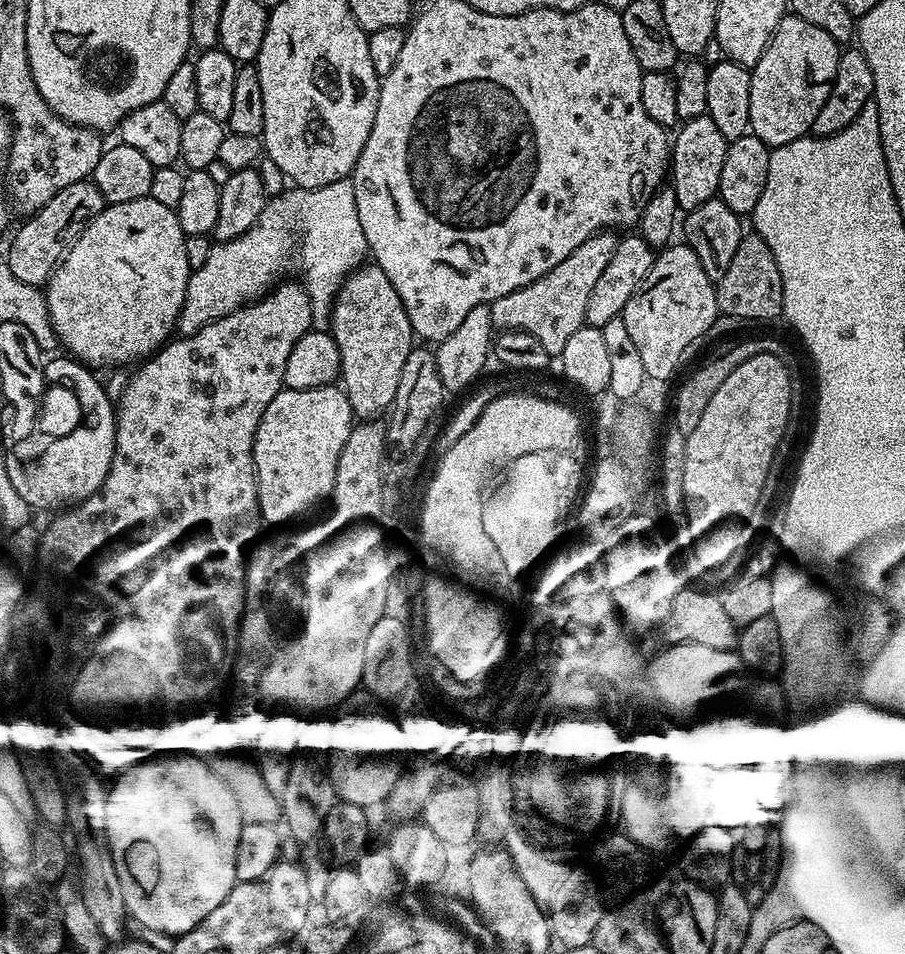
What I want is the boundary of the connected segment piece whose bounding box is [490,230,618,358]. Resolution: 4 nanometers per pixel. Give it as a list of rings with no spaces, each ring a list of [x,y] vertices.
[[[601,230],[586,238],[574,254],[562,258],[562,262],[558,262],[554,270],[542,274],[542,278],[493,300],[490,305],[493,325],[500,330],[517,328],[526,334],[534,334],[534,338],[546,346],[549,357],[559,357],[574,332],[586,324],[586,302],[590,302],[598,277],[606,270],[610,254],[614,254],[617,239],[615,231]]]

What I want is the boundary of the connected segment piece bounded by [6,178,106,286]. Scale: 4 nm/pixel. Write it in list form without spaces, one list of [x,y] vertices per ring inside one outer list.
[[[85,178],[58,190],[46,206],[31,213],[28,220],[16,233],[11,233],[12,241],[8,244],[6,262],[10,266],[10,274],[18,278],[18,282],[26,282],[37,286],[47,285],[52,272],[59,266],[76,239],[84,232],[87,224],[105,208],[105,202],[98,186],[91,179]]]

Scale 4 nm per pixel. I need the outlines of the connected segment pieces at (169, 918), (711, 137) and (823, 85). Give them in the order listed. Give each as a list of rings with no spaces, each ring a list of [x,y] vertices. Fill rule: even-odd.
[[[168,754],[163,758],[149,758],[143,764],[135,764],[133,768],[126,768],[113,779],[116,781],[110,784],[106,792],[106,834],[112,851],[112,861],[118,870],[118,882],[122,886],[122,898],[128,907],[128,915],[141,928],[164,932],[175,938],[194,930],[212,910],[222,904],[223,899],[237,884],[236,855],[238,854],[238,834],[242,827],[240,811],[226,782],[222,782],[222,778],[218,778],[215,770],[205,761],[203,764],[198,757],[188,755]]]
[[[706,114],[683,121],[676,134],[670,144],[670,186],[678,198],[679,211],[687,214],[719,193],[722,162],[726,162],[729,141]]]
[[[786,14],[778,22],[778,30],[770,38],[762,58],[752,67],[750,82],[750,122],[751,135],[758,137],[769,149],[786,146],[786,142],[794,142],[798,138],[809,135],[814,118],[818,118],[818,110],[830,98],[832,83],[838,70],[838,58],[842,48],[826,30],[818,30],[811,22]]]

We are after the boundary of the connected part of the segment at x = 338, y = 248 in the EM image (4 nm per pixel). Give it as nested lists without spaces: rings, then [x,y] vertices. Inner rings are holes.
[[[351,179],[330,182],[321,188],[293,187],[292,192],[284,192],[267,201],[258,214],[258,222],[233,240],[213,243],[210,258],[202,266],[191,269],[186,286],[186,298],[180,311],[178,332],[180,336],[194,334],[202,326],[230,314],[234,310],[260,299],[277,282],[283,281],[287,272],[293,272],[304,285],[306,294],[312,303],[312,323],[317,329],[329,327],[332,315],[332,303],[338,290],[350,273],[365,263],[369,255],[366,234],[362,234],[362,222],[358,222],[358,206],[354,202],[354,186]]]

